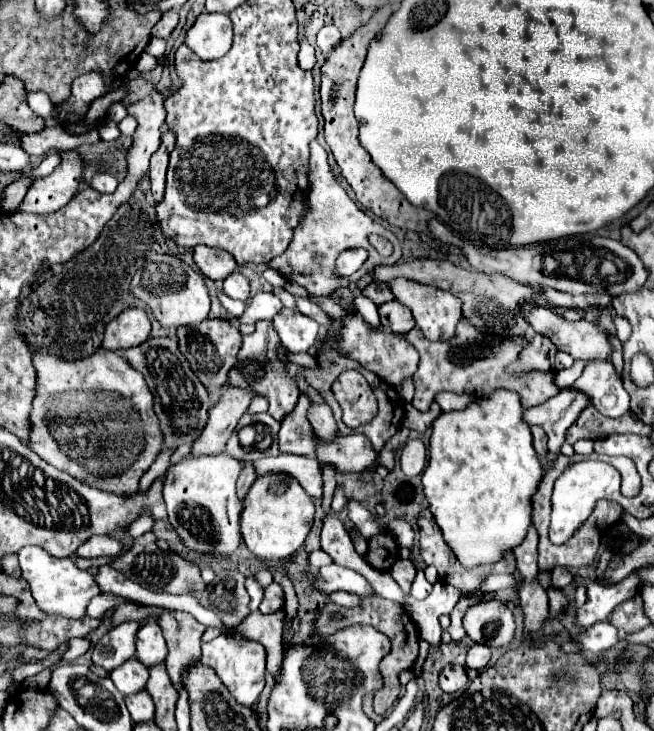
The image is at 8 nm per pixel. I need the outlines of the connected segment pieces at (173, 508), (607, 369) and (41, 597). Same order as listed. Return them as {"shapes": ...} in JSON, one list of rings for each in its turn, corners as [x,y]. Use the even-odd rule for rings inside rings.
{"shapes":[[[[227,453],[221,455],[207,455],[207,457],[183,457],[177,465],[169,467],[165,475],[163,497],[169,511],[169,523],[177,531],[181,543],[189,549],[197,549],[201,553],[223,553],[231,555],[241,543],[241,529],[239,529],[239,515],[243,511],[243,503],[235,493],[235,483],[241,471],[241,463]]],[[[611,361],[587,363],[571,389],[585,393],[591,399],[591,405],[607,417],[621,417],[629,411],[629,395]]],[[[37,545],[25,546],[18,552],[18,559],[22,577],[29,583],[37,605],[47,615],[79,619],[79,617],[83,617],[85,607],[89,605],[91,597],[101,593],[101,589],[95,583],[91,573],[77,569],[71,559],[57,559],[57,557],[49,555],[43,547],[37,547]]]]}

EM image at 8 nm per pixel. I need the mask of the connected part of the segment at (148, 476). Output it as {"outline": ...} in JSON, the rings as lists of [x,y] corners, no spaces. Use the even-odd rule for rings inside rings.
{"outline":[[[163,449],[161,453],[159,453],[159,457],[155,459],[155,463],[149,467],[149,471],[141,477],[141,481],[139,481],[139,493],[147,493],[149,491],[149,487],[151,487],[151,483],[159,477],[159,475],[163,475],[165,471],[167,471],[167,467],[169,467],[169,457],[171,457],[171,449]]]}

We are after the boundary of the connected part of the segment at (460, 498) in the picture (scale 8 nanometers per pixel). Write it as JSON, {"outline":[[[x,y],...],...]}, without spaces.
{"outline":[[[495,391],[489,399],[473,403],[465,411],[441,413],[433,423],[429,465],[423,471],[425,497],[445,543],[465,569],[497,563],[507,551],[513,551],[525,539],[527,527],[531,525],[533,495],[543,479],[543,467],[533,449],[529,425],[521,421],[521,413],[523,409],[517,393]]]}

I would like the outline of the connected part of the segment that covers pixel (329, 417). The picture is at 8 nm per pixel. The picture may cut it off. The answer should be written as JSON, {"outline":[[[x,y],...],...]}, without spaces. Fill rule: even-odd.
{"outline":[[[313,405],[307,413],[309,423],[313,425],[315,433],[321,435],[321,443],[329,443],[337,437],[337,423],[333,419],[333,413],[327,405]]]}

